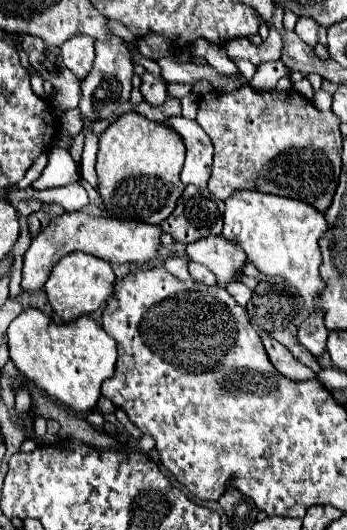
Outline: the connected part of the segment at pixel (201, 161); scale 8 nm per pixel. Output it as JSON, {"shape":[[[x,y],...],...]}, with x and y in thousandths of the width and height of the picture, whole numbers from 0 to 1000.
{"shape":[[[527,219],[487,223],[481,234],[493,238],[493,245],[504,245],[522,257],[522,264],[539,275],[539,298],[522,321],[522,343],[597,351],[608,328],[608,306],[614,306],[608,260],[562,226],[539,226]]]}

